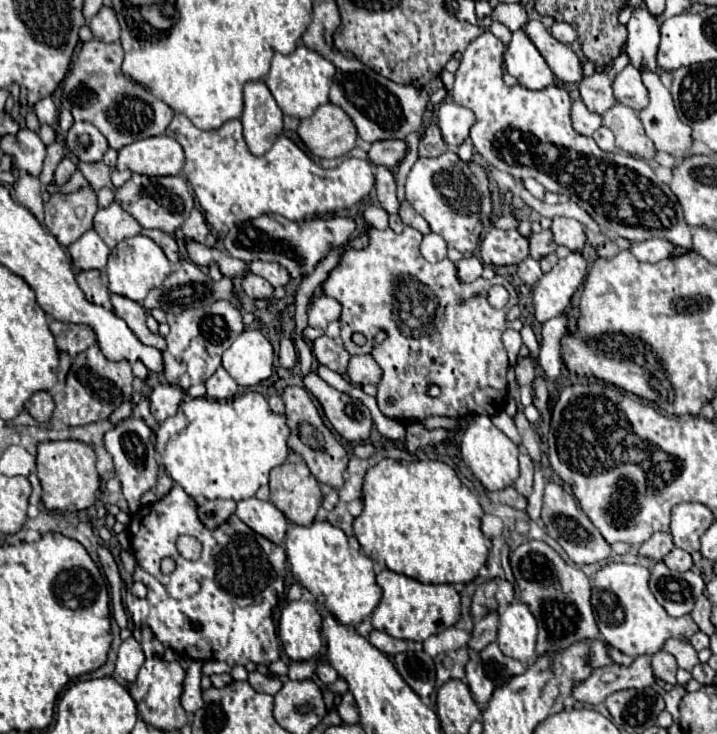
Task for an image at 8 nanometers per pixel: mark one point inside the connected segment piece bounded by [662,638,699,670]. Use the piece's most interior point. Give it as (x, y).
(687, 656)

